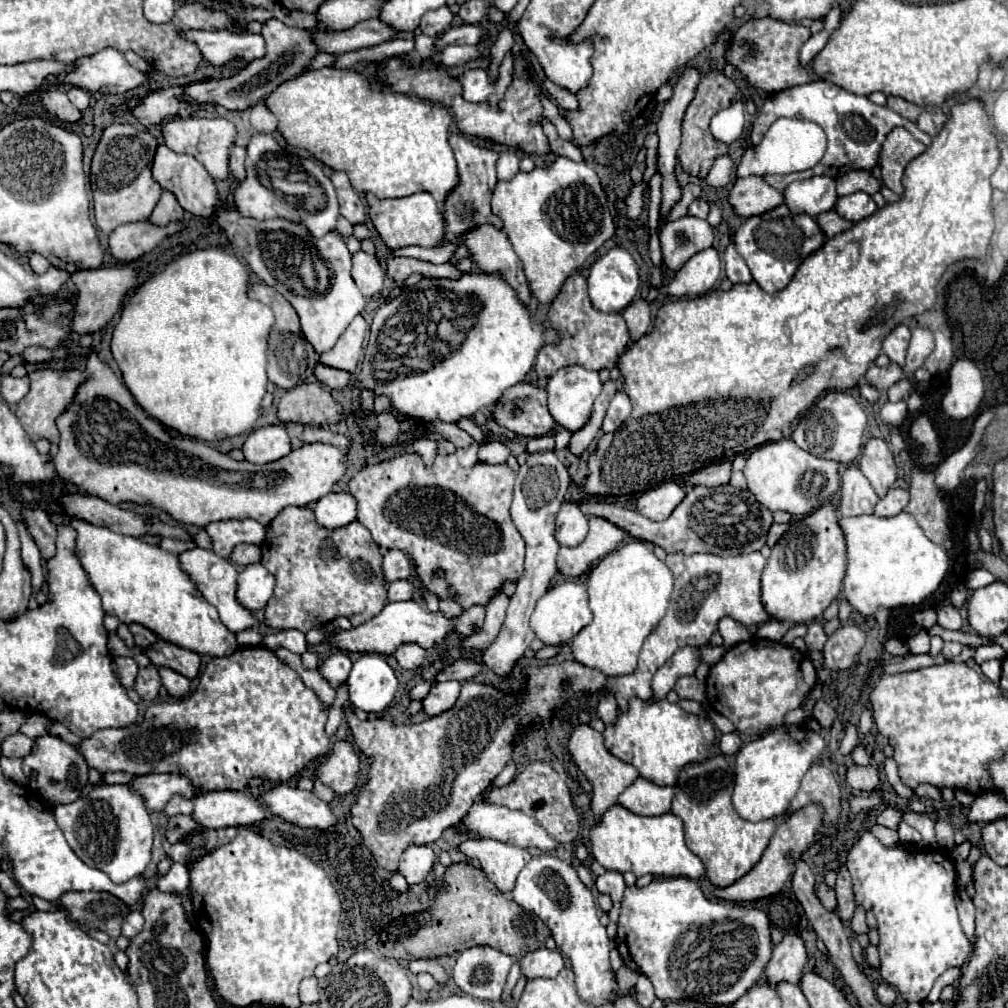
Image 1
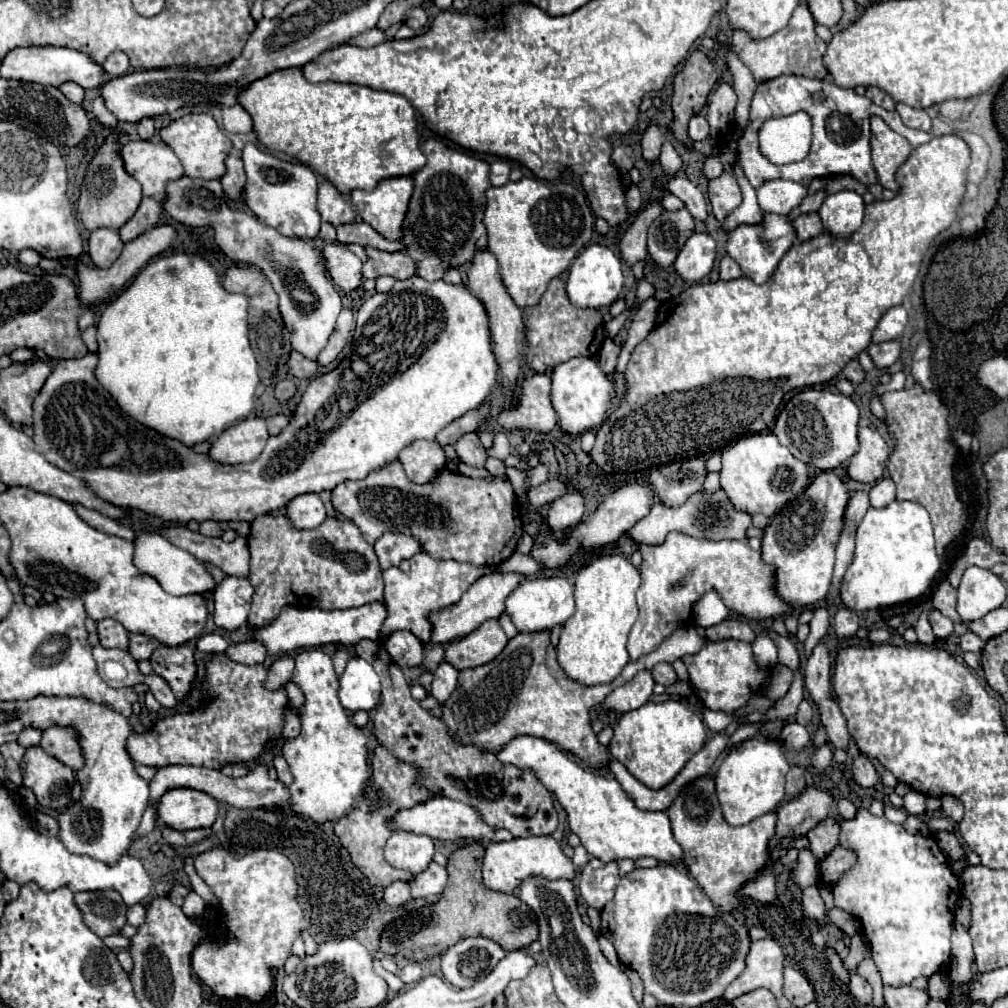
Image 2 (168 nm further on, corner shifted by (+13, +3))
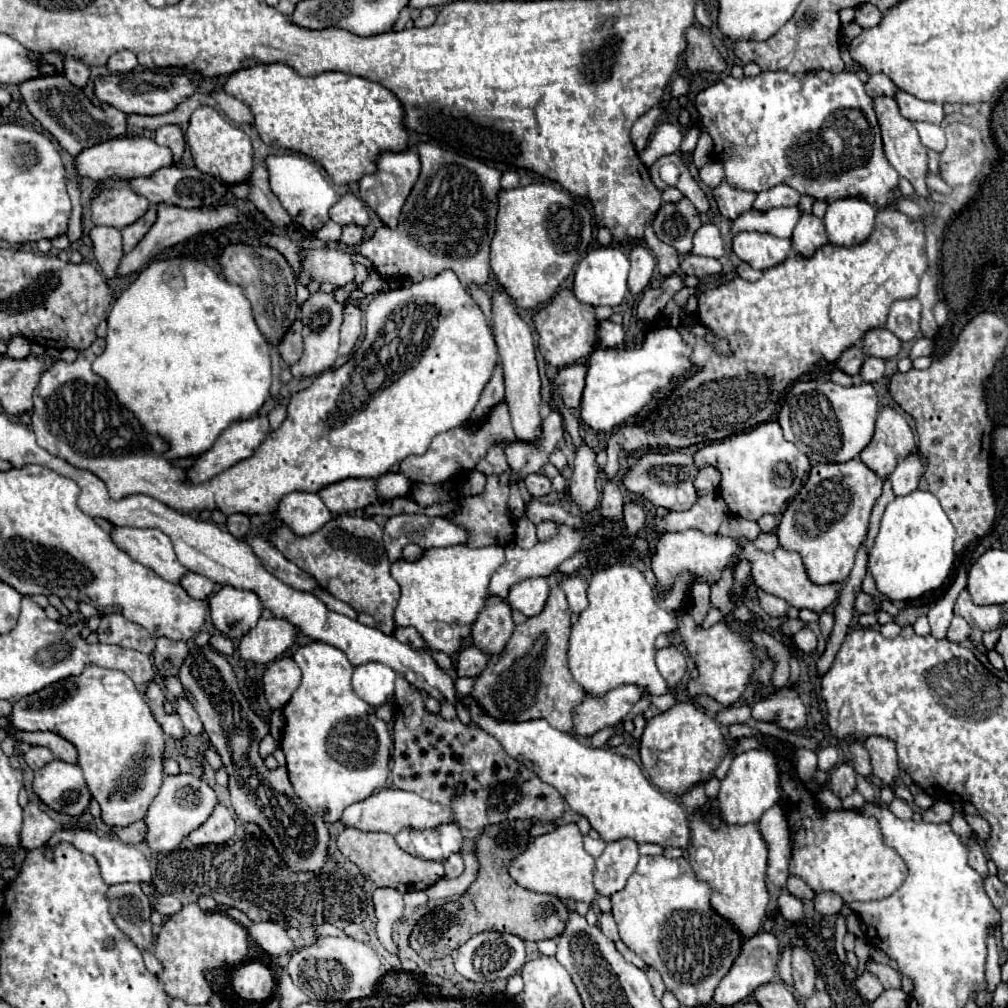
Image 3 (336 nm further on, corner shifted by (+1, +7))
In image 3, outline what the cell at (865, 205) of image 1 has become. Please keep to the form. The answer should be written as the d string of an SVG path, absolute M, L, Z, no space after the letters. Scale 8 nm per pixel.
M838 199L828 205L824 227L828 241L838 247L858 245L868 239L874 227L876 207L864 199Z

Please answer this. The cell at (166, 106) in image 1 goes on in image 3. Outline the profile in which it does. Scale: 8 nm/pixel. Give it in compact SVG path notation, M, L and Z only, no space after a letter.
M164 125L156 131L156 143L164 145L168 149L172 149L172 157L176 157L176 163L182 159L184 149L186 149L186 141L184 141L184 133L180 127L176 125Z

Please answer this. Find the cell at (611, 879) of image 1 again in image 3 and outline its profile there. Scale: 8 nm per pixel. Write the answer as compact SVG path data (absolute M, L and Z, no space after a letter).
M620 839L610 841L604 849L604 853L596 859L596 873L594 873L594 885L598 893L610 897L612 893L620 891L632 871L636 869L640 855L638 855L638 843L632 839Z

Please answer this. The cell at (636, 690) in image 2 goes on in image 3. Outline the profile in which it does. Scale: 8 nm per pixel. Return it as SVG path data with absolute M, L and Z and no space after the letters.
M622 685L606 693L602 699L586 697L574 711L572 733L578 737L592 737L596 731L620 723L632 705L642 697L644 689L636 685Z

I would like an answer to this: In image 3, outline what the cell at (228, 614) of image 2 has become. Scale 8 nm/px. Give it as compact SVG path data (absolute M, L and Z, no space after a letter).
M226 585L208 599L208 609L212 625L224 637L242 639L252 627L256 627L262 613L262 603L256 593Z

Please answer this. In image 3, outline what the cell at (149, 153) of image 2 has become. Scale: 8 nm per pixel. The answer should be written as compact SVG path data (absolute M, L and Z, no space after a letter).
M120 137L120 139L110 139L104 143L98 143L94 147L88 147L84 151L80 151L74 157L74 169L78 177L86 177L92 181L104 181L110 177L118 177L118 179L128 179L128 177L148 177L152 175L156 169L166 167L166 165L174 165L172 159L172 151L168 147L160 147L156 145L152 139L146 137Z

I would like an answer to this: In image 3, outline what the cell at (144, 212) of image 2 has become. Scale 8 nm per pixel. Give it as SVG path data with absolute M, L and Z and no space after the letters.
M152 205L152 207L144 213L144 217L140 217L136 223L132 223L132 225L128 225L128 227L122 229L124 253L132 251L132 249L138 245L138 241L148 233L148 229L154 225L154 221L156 221L156 207Z

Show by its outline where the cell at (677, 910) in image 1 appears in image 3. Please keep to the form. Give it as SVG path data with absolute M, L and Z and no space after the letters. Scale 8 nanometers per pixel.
M664 855L640 857L638 867L626 881L626 887L616 891L610 901L620 939L638 957L642 957L646 965L660 971L666 991L672 991L684 1007L706 1005L708 1001L712 1001L714 989L718 987L720 979L730 971L734 959L744 945L744 939L726 919L722 919L710 907L710 885L696 879L688 859L668 859Z

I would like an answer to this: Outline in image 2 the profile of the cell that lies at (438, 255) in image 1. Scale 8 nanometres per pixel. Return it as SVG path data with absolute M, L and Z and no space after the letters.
M354 221L348 225L338 225L338 241L340 243L358 243L362 247L374 247L380 251L402 251L404 245L400 241L388 241L380 233L376 233L368 223L364 221Z

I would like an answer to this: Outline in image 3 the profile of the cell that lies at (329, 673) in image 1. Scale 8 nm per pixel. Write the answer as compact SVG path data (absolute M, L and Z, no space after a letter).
M314 641L310 645L298 647L292 653L292 659L302 671L302 681L282 709L286 725L282 731L280 749L286 755L286 769L294 793L326 823L336 823L348 805L356 801L364 801L366 797L370 797L372 793L384 787L388 777L392 737L388 725L376 717L374 707L362 701L360 697L356 697L350 685L354 667L350 665L350 661L340 649Z

